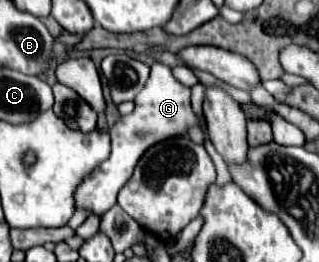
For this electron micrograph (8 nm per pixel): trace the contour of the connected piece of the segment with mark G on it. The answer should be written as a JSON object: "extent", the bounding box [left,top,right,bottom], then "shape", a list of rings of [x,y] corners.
{"extent":[74,61,198,215],"shape":[[[160,61],[152,63],[150,79],[146,81],[144,89],[138,93],[134,103],[136,103],[134,111],[130,115],[120,117],[118,123],[110,129],[112,137],[110,157],[104,163],[100,163],[90,175],[86,175],[84,181],[78,185],[78,191],[74,191],[76,209],[84,209],[92,215],[106,213],[116,203],[118,191],[130,179],[138,159],[150,145],[174,135],[184,135],[190,125],[198,125],[198,119],[190,107],[190,89],[178,83],[176,77],[172,75],[172,67]]]}

